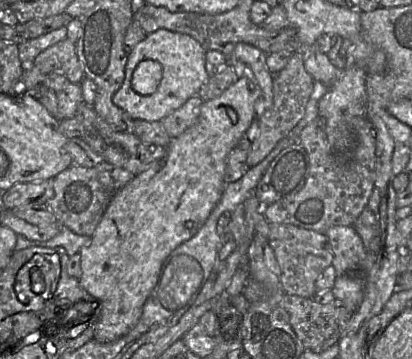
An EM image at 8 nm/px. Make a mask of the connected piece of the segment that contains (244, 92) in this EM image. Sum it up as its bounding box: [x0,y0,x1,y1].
[79,73,260,343]

